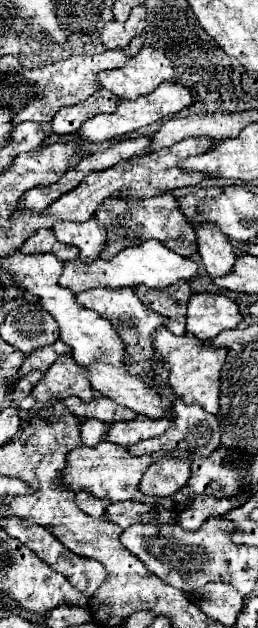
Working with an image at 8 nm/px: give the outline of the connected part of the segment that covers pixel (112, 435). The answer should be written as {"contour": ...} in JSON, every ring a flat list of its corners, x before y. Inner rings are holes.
{"contour":[[136,416,134,420,124,422,124,424,116,422,116,424,108,426,104,440,116,442,116,444,122,444,122,446,132,446,140,440,154,438,154,436,160,436,162,432,166,432,166,428,170,424,168,420,170,420,168,416,162,416,160,420,152,420,148,416]]}

